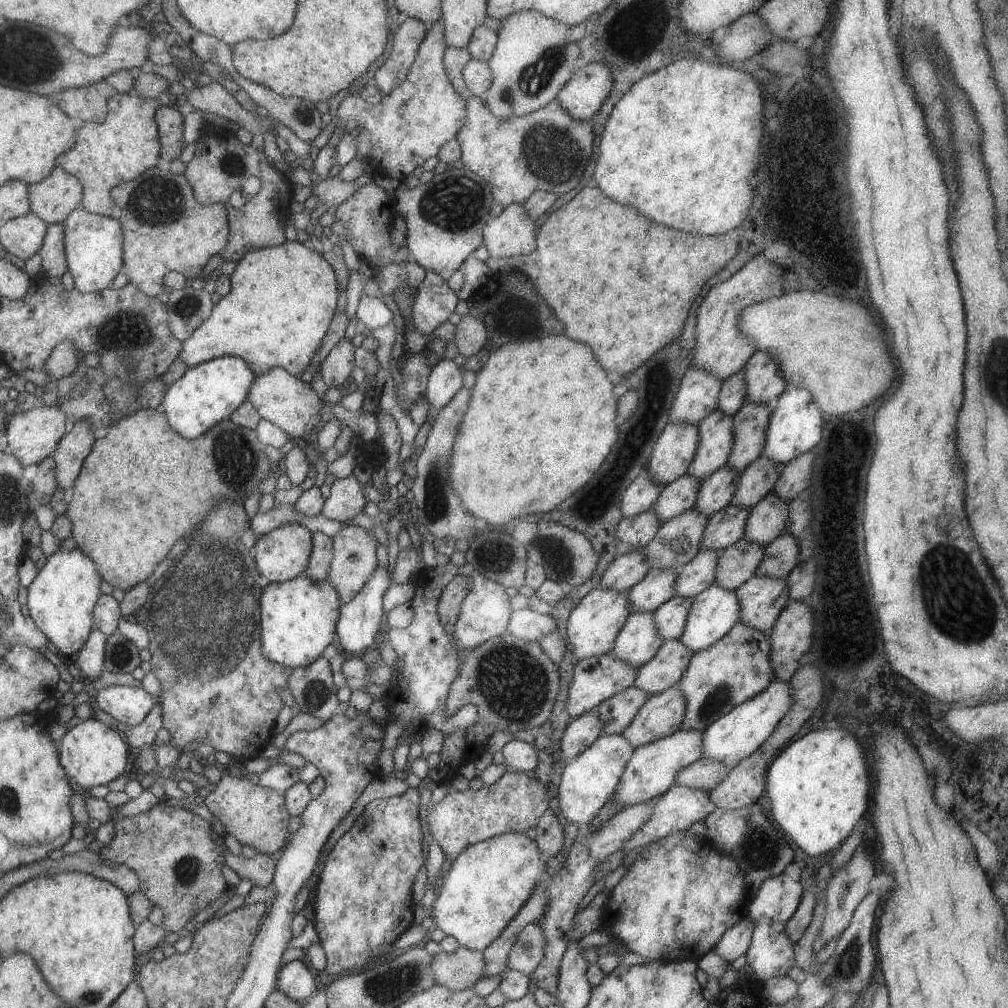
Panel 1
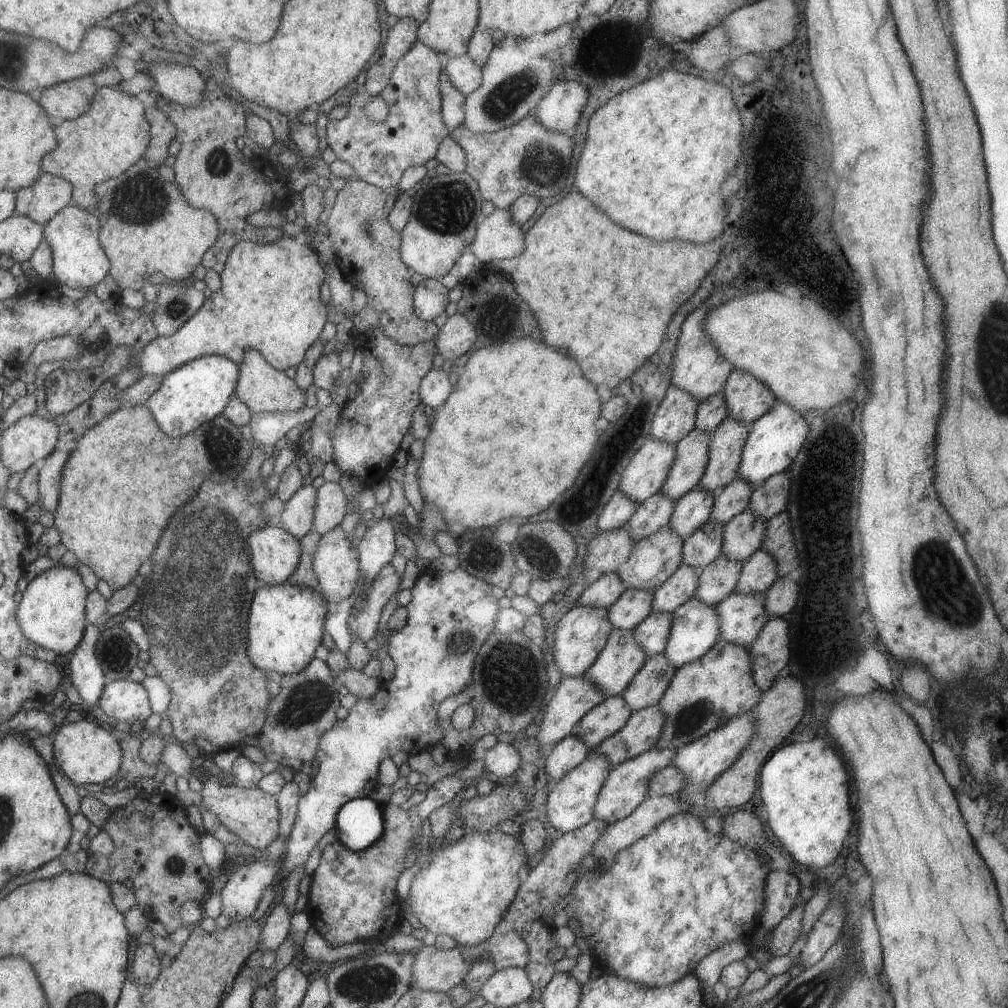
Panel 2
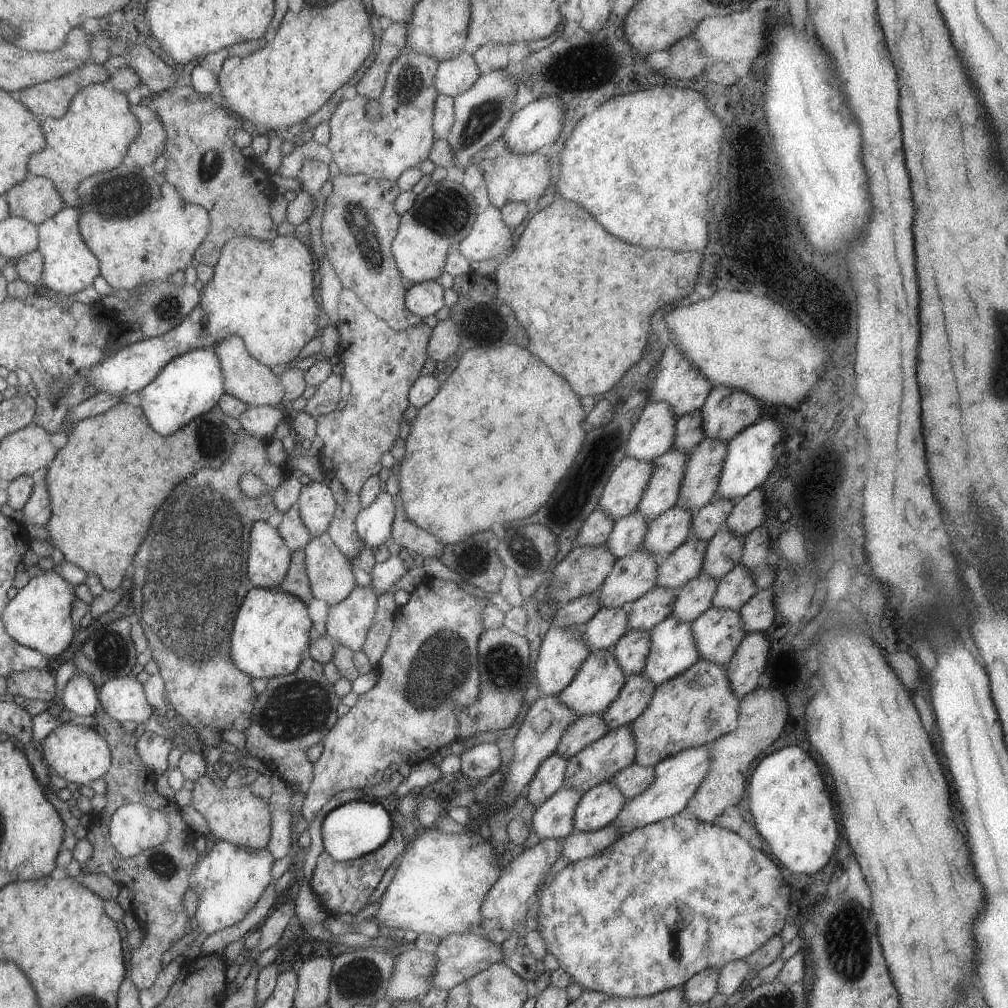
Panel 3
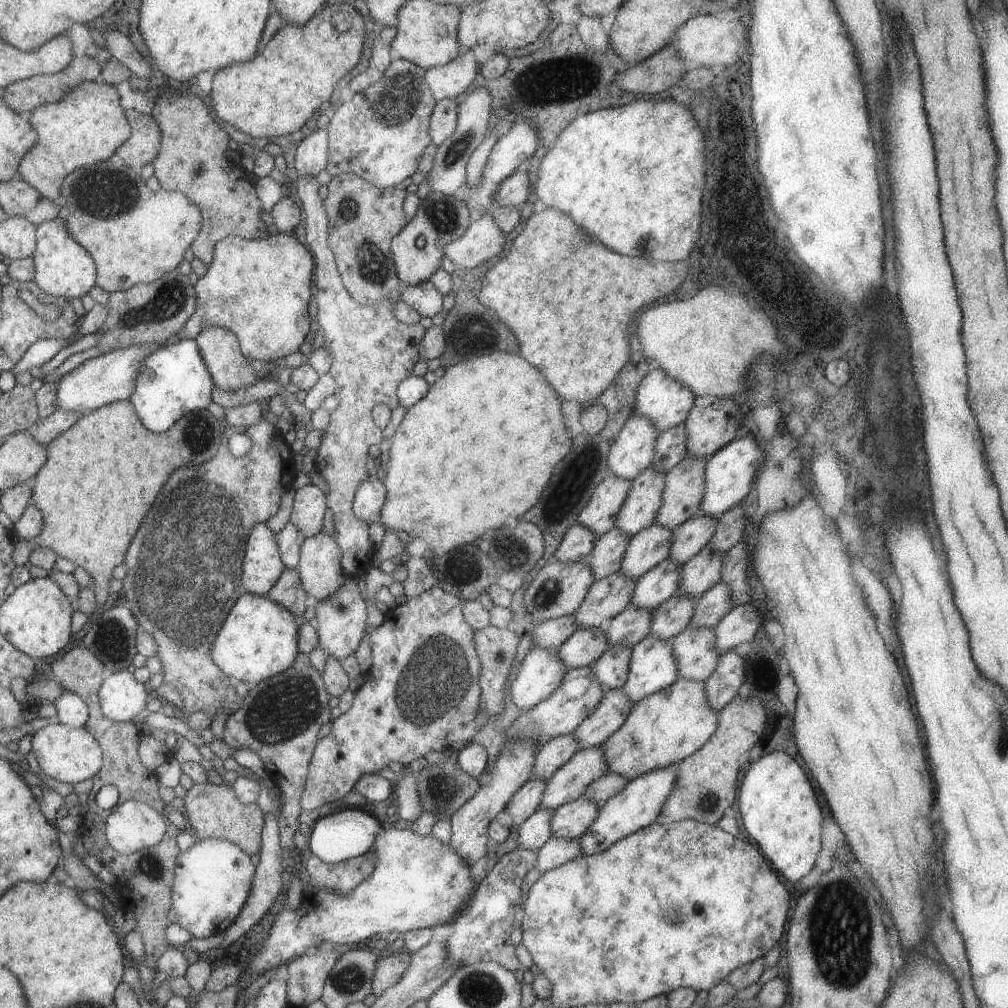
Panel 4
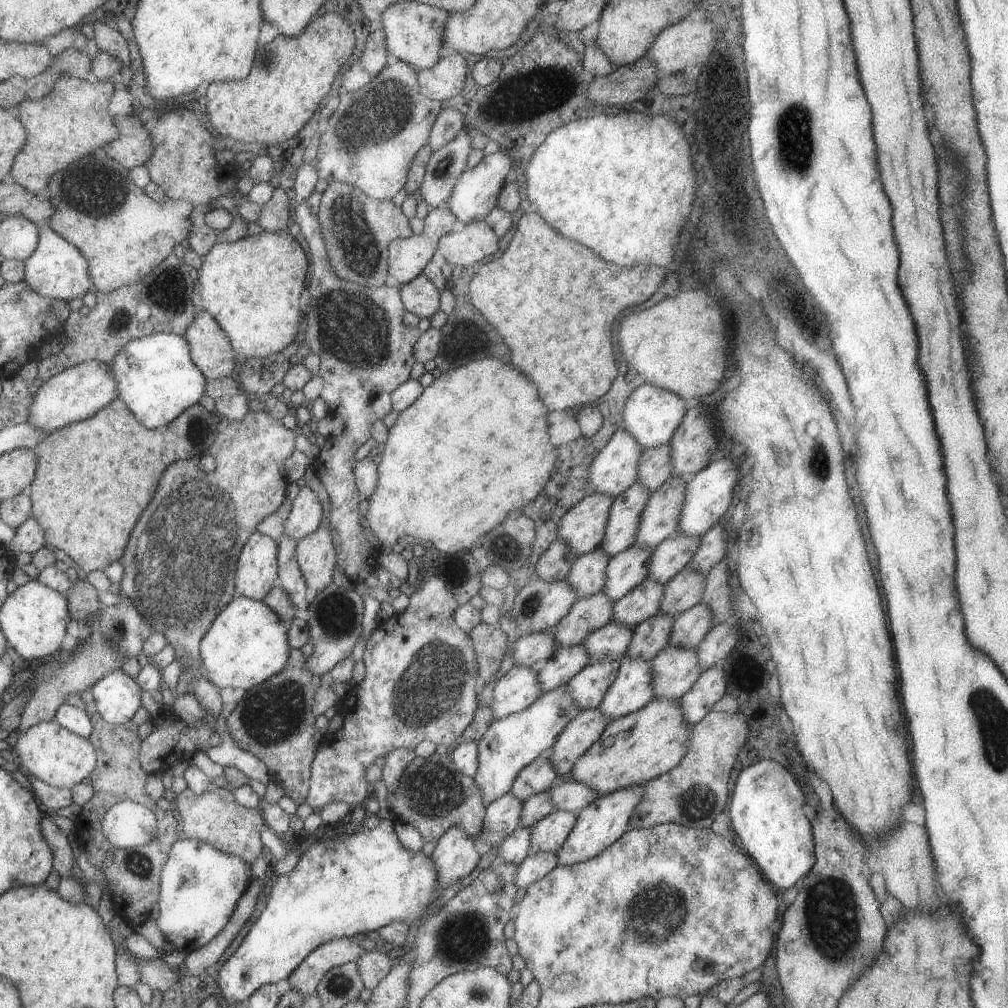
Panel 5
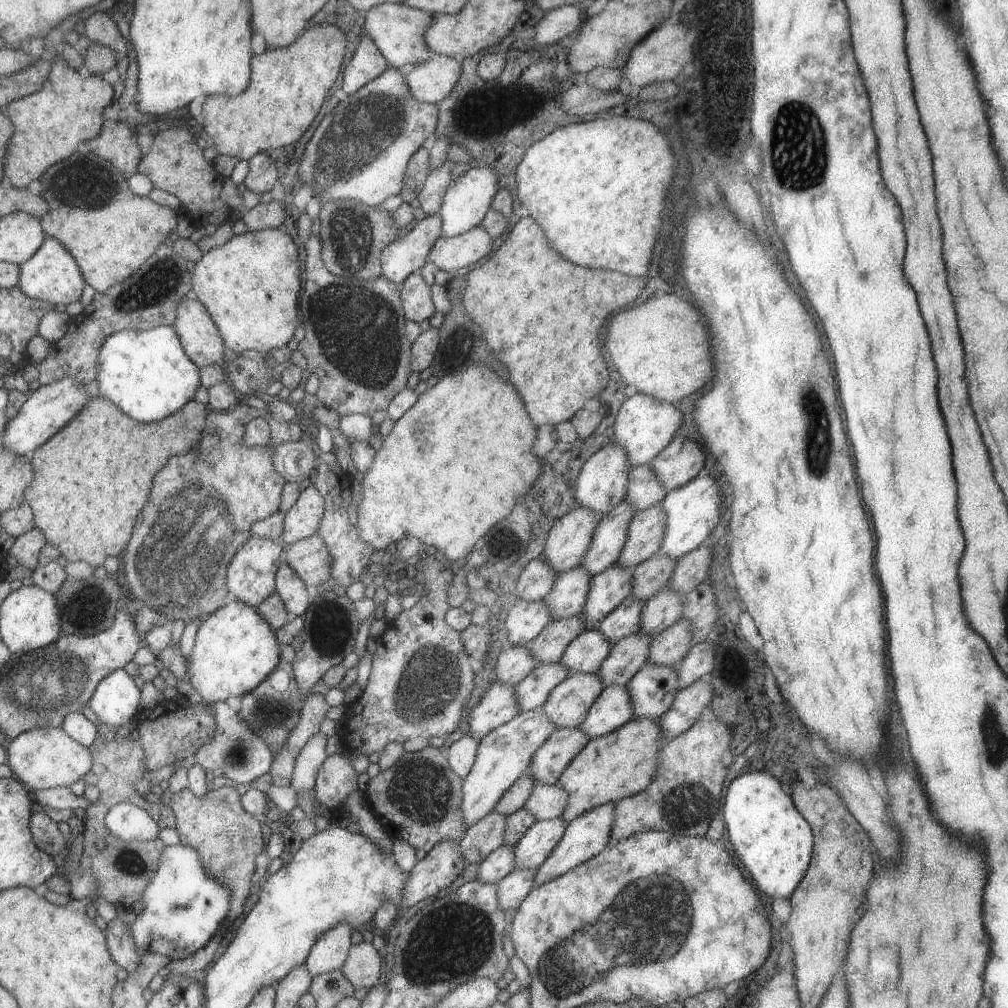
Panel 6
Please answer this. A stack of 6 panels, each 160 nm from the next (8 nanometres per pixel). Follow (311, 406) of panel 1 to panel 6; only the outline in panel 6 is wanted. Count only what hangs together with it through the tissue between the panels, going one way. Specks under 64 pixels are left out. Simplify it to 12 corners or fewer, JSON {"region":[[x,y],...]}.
{"region":[[195,296],[180,300],[172,327],[199,368],[224,365],[225,345]]}

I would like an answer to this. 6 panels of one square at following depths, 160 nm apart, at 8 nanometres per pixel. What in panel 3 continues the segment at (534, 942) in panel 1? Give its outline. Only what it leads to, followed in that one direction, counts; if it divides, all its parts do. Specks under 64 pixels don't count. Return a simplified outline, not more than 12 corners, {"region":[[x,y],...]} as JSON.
{"region":[[479,933],[439,940],[431,989],[449,991],[490,964],[501,948]]}

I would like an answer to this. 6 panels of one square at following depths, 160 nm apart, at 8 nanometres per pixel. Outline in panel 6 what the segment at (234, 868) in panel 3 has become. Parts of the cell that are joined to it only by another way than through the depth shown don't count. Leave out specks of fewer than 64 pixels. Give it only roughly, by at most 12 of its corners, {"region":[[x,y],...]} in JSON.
{"region":[[164,846],[128,925],[138,952],[183,960],[221,928],[229,889]]}

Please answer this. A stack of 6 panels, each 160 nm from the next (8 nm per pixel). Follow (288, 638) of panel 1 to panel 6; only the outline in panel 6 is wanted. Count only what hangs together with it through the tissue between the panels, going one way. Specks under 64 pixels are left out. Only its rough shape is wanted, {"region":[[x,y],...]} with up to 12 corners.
{"region":[[236,599],[198,624],[186,667],[209,704],[278,662],[273,629]]}

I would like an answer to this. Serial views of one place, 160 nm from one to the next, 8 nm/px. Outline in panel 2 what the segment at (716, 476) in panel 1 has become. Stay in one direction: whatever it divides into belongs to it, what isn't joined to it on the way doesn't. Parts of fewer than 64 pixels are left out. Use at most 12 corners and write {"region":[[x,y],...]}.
{"region":[[682,494],[667,526],[682,540],[710,520],[714,494]]}

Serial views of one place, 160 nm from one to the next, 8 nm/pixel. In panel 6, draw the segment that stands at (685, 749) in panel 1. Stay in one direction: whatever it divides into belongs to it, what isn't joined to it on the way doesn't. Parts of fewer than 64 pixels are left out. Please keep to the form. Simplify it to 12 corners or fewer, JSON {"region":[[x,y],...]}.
{"region":[[535,821],[514,844],[514,868],[538,867],[566,829]]}

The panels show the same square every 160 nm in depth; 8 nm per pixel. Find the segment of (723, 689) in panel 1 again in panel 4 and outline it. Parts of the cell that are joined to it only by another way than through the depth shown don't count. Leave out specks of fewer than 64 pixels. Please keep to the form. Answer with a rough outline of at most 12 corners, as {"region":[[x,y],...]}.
{"region":[[704,681],[640,698],[601,745],[631,780],[711,738]]}

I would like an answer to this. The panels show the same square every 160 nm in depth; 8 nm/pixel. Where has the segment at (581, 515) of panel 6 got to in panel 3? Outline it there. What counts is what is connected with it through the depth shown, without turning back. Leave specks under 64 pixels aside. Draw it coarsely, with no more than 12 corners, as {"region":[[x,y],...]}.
{"region":[[624,458],[595,508],[611,520],[635,511],[651,462]]}

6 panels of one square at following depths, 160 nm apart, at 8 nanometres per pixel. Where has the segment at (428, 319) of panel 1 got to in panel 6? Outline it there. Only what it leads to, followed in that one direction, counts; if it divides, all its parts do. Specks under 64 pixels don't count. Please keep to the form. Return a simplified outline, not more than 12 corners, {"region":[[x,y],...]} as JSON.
{"region":[[419,272],[401,282],[406,320],[419,323],[436,311]]}

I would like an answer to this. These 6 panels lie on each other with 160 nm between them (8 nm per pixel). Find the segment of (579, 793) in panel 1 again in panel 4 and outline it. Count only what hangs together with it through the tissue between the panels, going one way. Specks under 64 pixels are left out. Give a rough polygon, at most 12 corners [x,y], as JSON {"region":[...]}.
{"region":[[539,807],[518,826],[518,846],[537,851],[552,837],[555,809]]}

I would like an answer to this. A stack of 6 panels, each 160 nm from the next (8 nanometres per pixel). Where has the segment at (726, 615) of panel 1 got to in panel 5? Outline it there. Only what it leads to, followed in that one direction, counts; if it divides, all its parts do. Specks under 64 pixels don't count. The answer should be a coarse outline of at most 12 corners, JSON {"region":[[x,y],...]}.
{"region":[[623,657],[597,706],[610,721],[654,697],[649,659]]}

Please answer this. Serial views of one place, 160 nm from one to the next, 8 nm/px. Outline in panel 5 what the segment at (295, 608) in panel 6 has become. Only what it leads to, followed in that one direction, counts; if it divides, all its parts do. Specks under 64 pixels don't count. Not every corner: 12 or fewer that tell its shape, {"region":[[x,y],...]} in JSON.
{"region":[[284,532],[277,545],[278,584],[306,608],[306,582],[296,561],[297,541]]}

